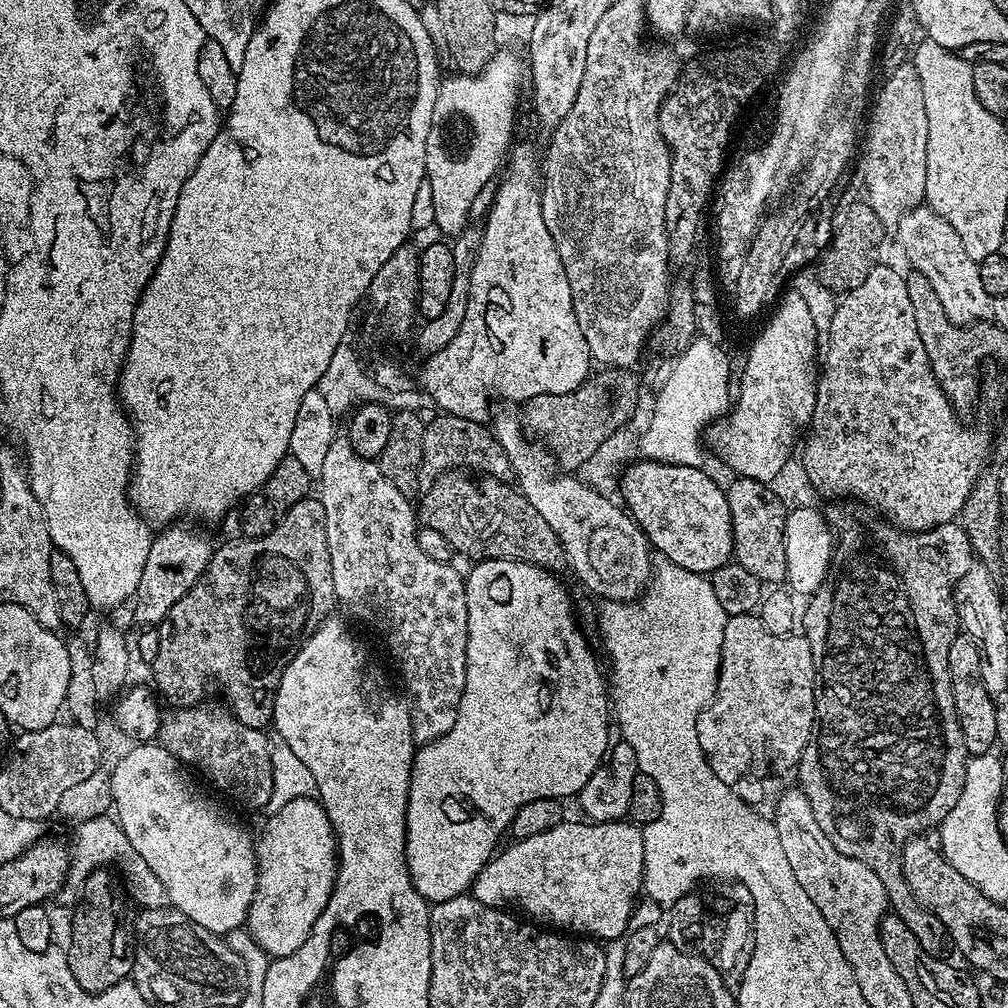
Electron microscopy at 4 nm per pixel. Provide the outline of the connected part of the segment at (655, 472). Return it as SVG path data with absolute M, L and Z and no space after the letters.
M640 458L623 469L618 485L628 515L644 530L649 545L655 551L657 548L667 563L677 564L691 572L710 574L733 559L732 515L727 491L723 487L719 488L702 469L695 464L668 465Z

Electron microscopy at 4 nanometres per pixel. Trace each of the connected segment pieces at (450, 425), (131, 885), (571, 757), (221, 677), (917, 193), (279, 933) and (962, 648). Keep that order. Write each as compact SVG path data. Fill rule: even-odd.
M436 414L433 420L429 419L424 425L422 438L422 473L435 478L442 472L471 470L473 473L484 472L480 474L488 478L511 477L513 473L506 451L495 435L489 429L487 432L484 427L479 420L467 420L447 414Z
M102 815L84 823L77 823L74 829L76 829L76 845L73 843L70 848L72 867L67 878L69 885L83 885L91 872L116 866L112 864L120 864L119 871L122 873L127 895L135 903L137 900L141 909L158 910L169 907L166 886L162 886L162 878L158 878L158 874L154 874L154 870L150 870L150 866L146 866L146 862L142 862L142 854L138 854L134 850L134 846L130 846L130 838L126 838L119 823L111 815ZM122 871L124 871L124 876Z
M481 560L474 563L470 576L464 578L464 589L466 590L466 614L468 615L468 637L466 638L466 686L462 694L462 702L458 706L458 718L454 718L454 726L450 726L447 734L442 734L442 738L438 738L429 744L421 744L417 747L415 756L412 757L412 773L410 774L410 794L408 795L408 809L406 810L406 862L408 863L408 873L414 882L414 886L418 890L418 894L422 894L422 898L432 904L438 902L446 902L455 896L465 895L471 889L472 882L482 870L482 866L486 866L486 862L491 860L497 851L498 843L496 839L500 835L507 833L512 826L514 814L518 814L518 810L522 810L522 806L526 806L526 802L534 802L535 800L560 800L564 796L575 797L582 790L582 786L586 786L586 782L590 782L590 778L594 774L594 770L598 770L604 763L610 751L610 739L608 740L608 724L610 728L610 692L606 687L606 676L600 673L600 664L596 661L596 656L592 653L592 648L588 645L586 637L580 633L580 628L576 625L576 616L572 613L572 600L568 597L568 592L564 589L564 584L560 581L559 575L547 572L545 568L539 568L533 564L523 564L517 560Z
M305 498L284 515L282 522L278 522L278 526L274 526L274 530L270 530L270 534L239 539L228 540L221 548L219 545L213 551L202 578L198 578L198 582L194 582L194 586L190 586L190 590L186 590L186 594L182 594L182 598L178 598L178 602L174 602L174 606L170 606L170 614L166 614L166 618L158 625L160 634L158 638L158 655L154 657L154 662L150 665L153 680L151 683L154 685L155 691L165 701L167 701L166 699L169 700L169 705L172 708L195 708L203 701L200 699L207 694L208 683L212 679L216 679L220 683L221 690L224 691L225 698L228 699L229 705L227 704L227 707L236 720L242 722L248 728L264 730L272 723L274 698L278 686L282 682L282 674L286 670L286 666L296 657L300 647L312 637L314 630L318 630L318 626L322 621L329 619L333 615L332 607L335 609L338 604L336 591L334 590L332 567L330 566L330 550L326 546L326 510L322 506L320 499Z
M910 62L904 63L902 66L894 70L886 76L884 85L880 88L880 93L875 93L874 102L876 98L876 105L874 103L870 108L870 116L872 112L872 125L868 128L868 141L863 141L862 150L864 146L864 184L868 187L866 199L868 204L874 210L874 214L878 214L878 218L885 224L885 226L895 226L900 223L900 219L904 217L905 212L909 208L916 208L925 203L924 191L926 190L926 142L928 141L928 127L926 126L926 101L922 98L922 82L918 78L918 70Z
M307 796L294 798L294 802L286 802L282 810L271 813L267 817L268 825L264 833L256 840L256 869L258 882L254 902L250 902L246 921L247 935L260 947L269 958L294 954L306 938L310 938L310 930L314 930L314 922L318 922L318 914L326 910L326 902L330 898L332 888L336 885L336 831L332 829L326 810L319 799Z
M958 634L954 642L950 642L948 669L954 694L954 706L962 730L962 742L966 746L969 757L981 756L993 751L997 747L996 735L1000 732L1000 720L996 717L997 701L989 694L982 682L982 658L980 648L973 636Z

